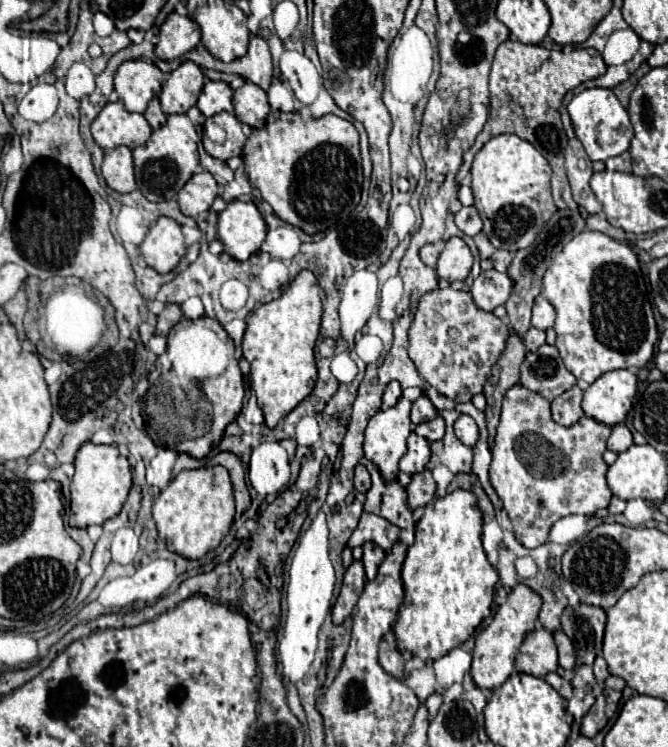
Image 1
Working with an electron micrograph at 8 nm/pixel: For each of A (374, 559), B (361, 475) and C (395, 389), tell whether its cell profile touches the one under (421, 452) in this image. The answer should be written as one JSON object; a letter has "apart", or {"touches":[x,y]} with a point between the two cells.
{"A":"apart","B":"apart","C":"apart"}

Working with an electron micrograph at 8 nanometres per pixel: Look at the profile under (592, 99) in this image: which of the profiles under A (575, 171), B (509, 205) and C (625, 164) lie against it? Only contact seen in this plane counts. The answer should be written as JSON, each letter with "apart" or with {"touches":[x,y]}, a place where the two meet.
{"A":{"touches":[583,148]},"B":"apart","C":{"touches":[616,155]}}

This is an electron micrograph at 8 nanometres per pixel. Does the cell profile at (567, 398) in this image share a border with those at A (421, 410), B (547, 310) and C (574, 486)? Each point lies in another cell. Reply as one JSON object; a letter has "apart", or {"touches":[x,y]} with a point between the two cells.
{"A":"apart","B":"apart","C":{"touches":[559,423]}}

